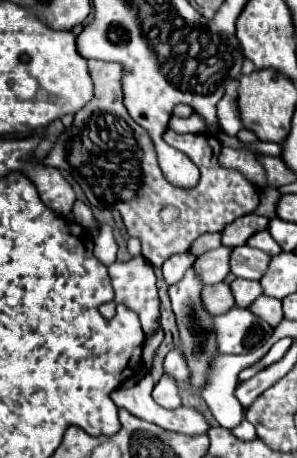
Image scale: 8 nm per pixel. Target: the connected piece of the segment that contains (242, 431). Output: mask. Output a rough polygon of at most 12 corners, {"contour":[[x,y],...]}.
{"contour":[[242,421],[234,427],[236,439],[250,441],[256,437],[254,425]]}

